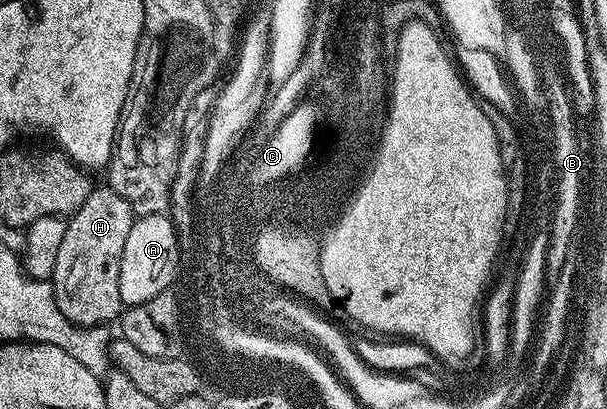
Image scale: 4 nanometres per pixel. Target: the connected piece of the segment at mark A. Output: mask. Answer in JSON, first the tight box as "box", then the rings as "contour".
{"box":[119,213,178,307],"contour":[[[166,213],[136,217],[129,228],[129,236],[125,239],[125,252],[121,252],[119,291],[124,307],[145,304],[153,300],[153,296],[171,288],[178,269],[178,236],[171,218]]]}

